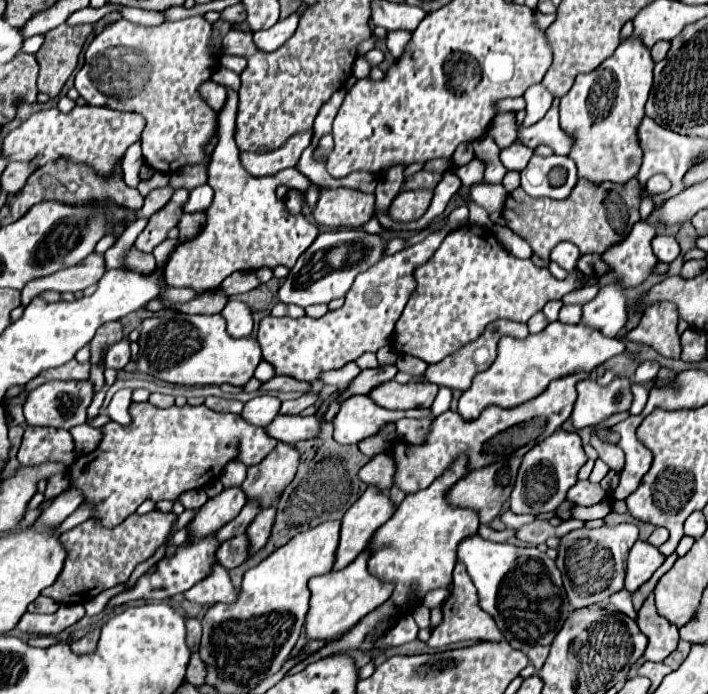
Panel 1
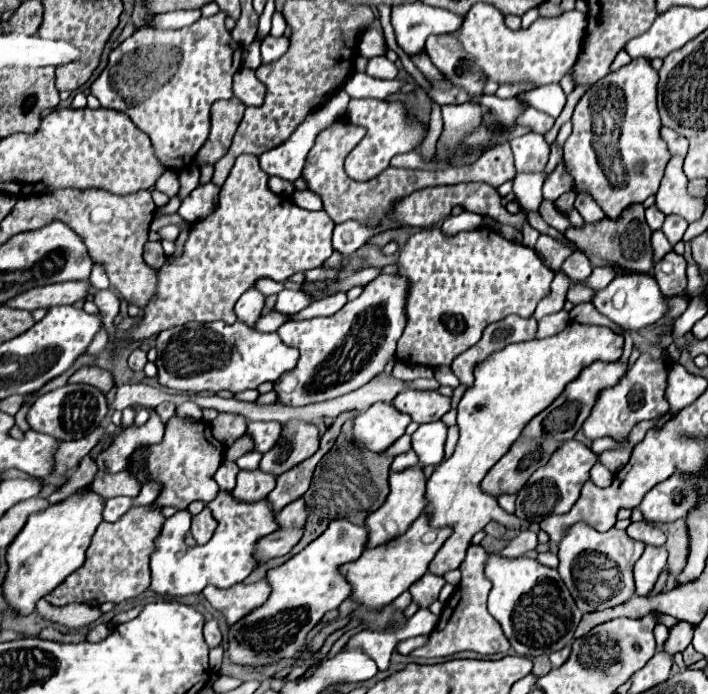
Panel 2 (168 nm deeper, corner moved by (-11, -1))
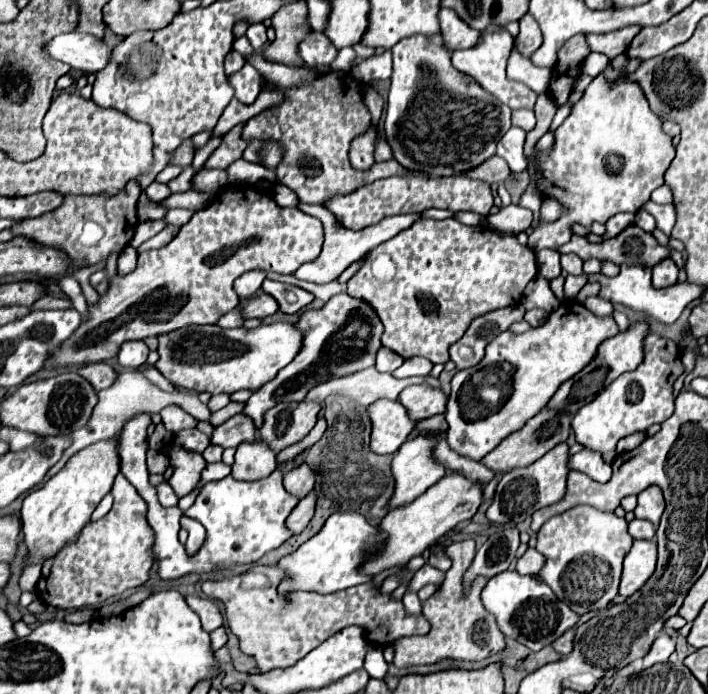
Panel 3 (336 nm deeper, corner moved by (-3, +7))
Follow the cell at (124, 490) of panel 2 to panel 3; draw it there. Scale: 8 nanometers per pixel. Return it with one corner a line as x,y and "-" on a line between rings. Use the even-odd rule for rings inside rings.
124,474
116,476
110,494
114,496
112,510
104,518
88,522
72,546
66,546
52,562
44,564
42,580
38,584
42,602
64,610
82,608
106,602
148,580
152,568
152,556
148,554
148,546
152,546
152,528
146,520
148,504

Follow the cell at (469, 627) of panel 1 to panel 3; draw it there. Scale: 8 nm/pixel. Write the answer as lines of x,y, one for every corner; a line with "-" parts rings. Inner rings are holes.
474,540
452,542
446,548
446,554
452,560
452,568
446,572
446,580
442,582
442,586
422,604
422,614
430,622
430,632
424,636
404,636
394,644
394,664
398,668
410,664
432,664
442,658
484,660
504,648
504,634
500,634
492,614
486,612
480,600
480,590
484,588
486,578
474,578
468,592
464,590
464,574
476,556

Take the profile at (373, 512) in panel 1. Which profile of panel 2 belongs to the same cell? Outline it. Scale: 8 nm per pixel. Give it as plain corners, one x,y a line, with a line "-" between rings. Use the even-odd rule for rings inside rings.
414,464
402,472
392,472
390,474
390,494
386,498
386,502
368,516
366,524
368,524
368,546
380,546
382,542
388,542
390,538
396,538
400,534
404,534
408,530
408,526
424,512
424,508
428,506
426,500
426,482
428,478
424,476
424,470
420,464

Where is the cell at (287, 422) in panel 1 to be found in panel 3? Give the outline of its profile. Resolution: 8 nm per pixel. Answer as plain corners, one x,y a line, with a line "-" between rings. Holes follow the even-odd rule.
236,414
224,424
220,424
212,434
212,444
218,444
222,448
236,448
242,442
254,442
256,440
256,426
254,420
246,414

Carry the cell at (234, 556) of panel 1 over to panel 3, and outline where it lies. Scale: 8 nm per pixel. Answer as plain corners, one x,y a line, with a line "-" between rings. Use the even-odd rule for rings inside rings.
308,494
306,498
302,498
302,500
296,504
296,508
292,510
292,514
288,516
286,528
288,528
294,536
300,534
300,532
308,526
310,518
312,518
312,514
314,514
314,502
316,502
314,494

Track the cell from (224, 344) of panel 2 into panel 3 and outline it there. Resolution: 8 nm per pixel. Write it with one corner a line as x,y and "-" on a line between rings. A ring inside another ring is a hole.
276,322
260,328
226,330
216,324
184,326
158,336
158,362
156,368
176,388
206,390
210,394
236,392
242,388
258,390
276,372
292,362
300,350
300,330
292,324

